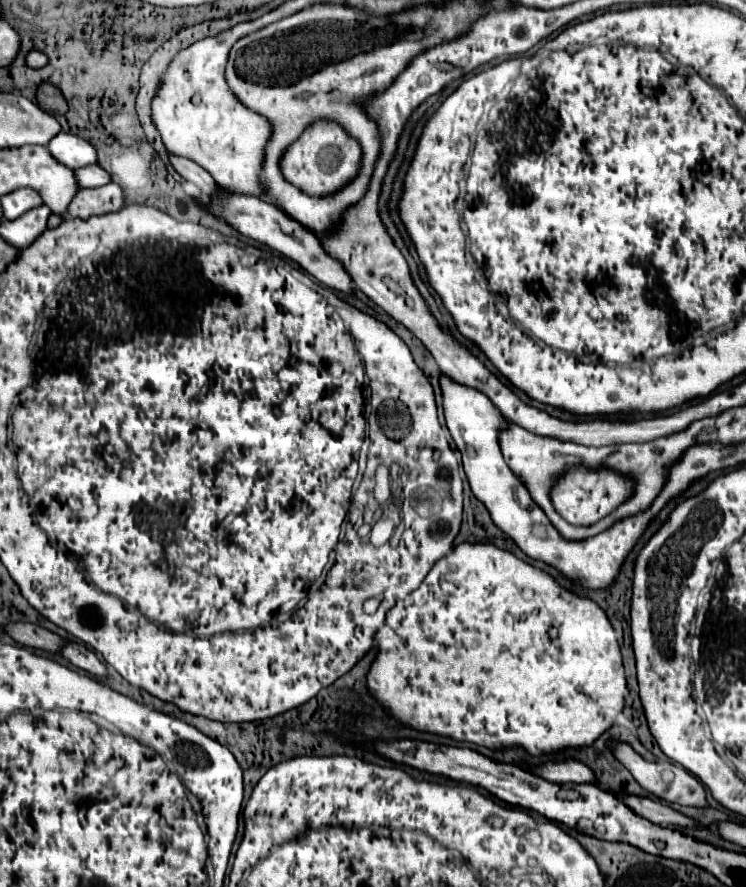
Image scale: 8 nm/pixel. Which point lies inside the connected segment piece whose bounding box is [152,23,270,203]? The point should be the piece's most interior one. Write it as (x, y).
(198, 116)

